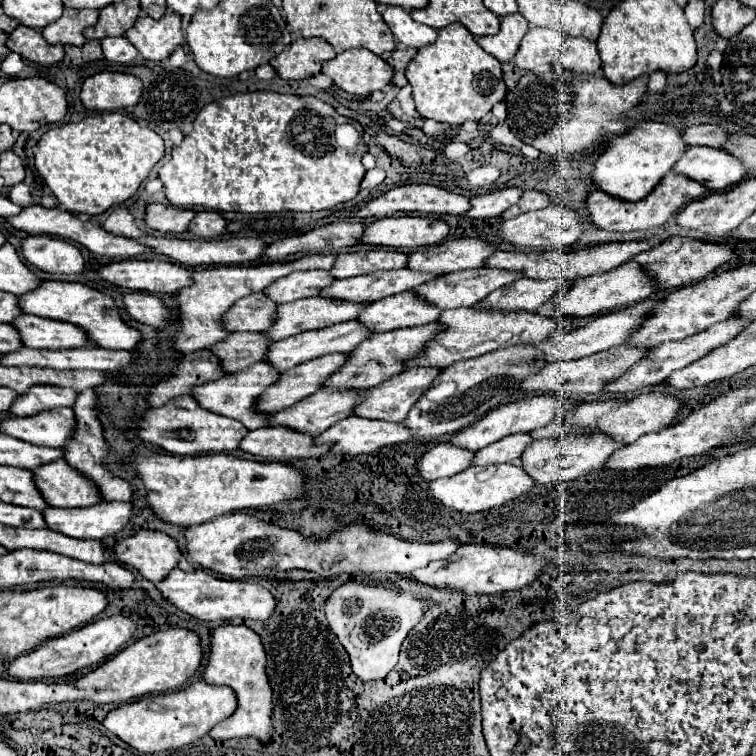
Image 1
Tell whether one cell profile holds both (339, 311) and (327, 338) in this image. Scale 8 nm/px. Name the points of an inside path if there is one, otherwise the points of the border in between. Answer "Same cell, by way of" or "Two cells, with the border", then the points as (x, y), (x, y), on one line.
Two cells, with the border (272, 343), (299, 335), (301, 332), (320, 330), (333, 326), (333, 324), (357, 319)

